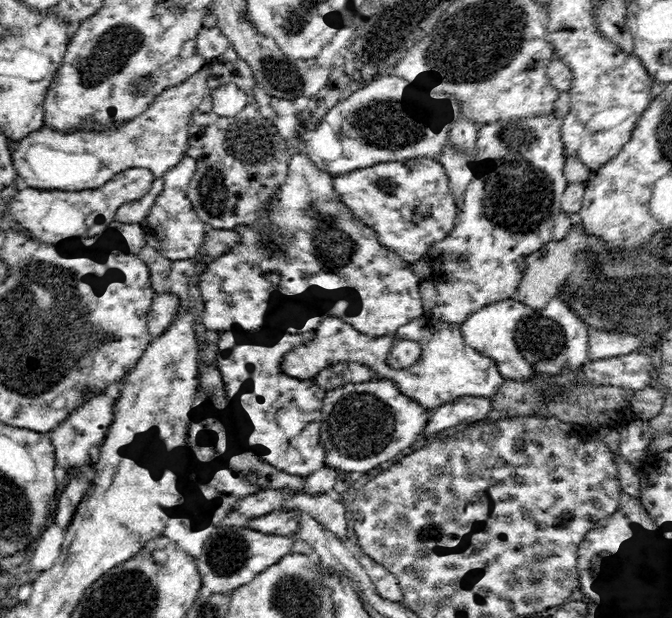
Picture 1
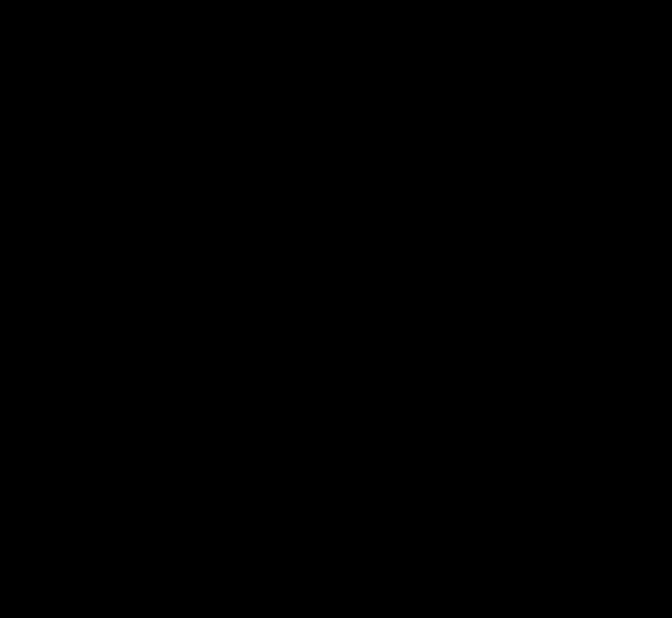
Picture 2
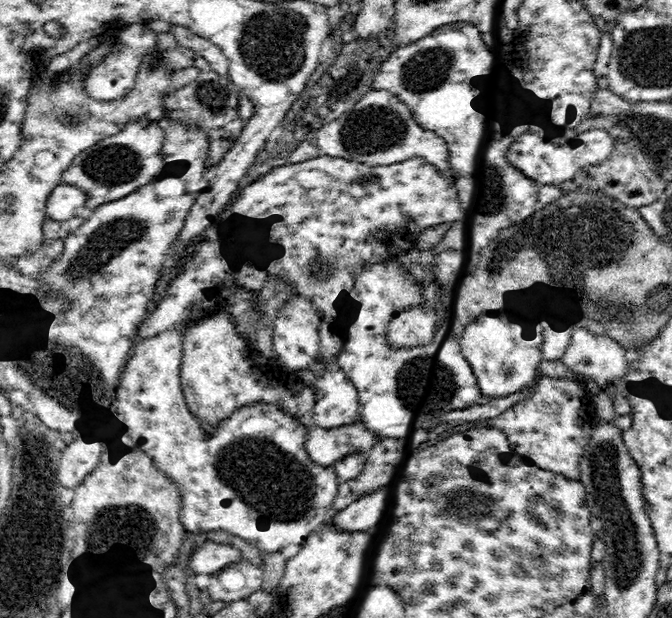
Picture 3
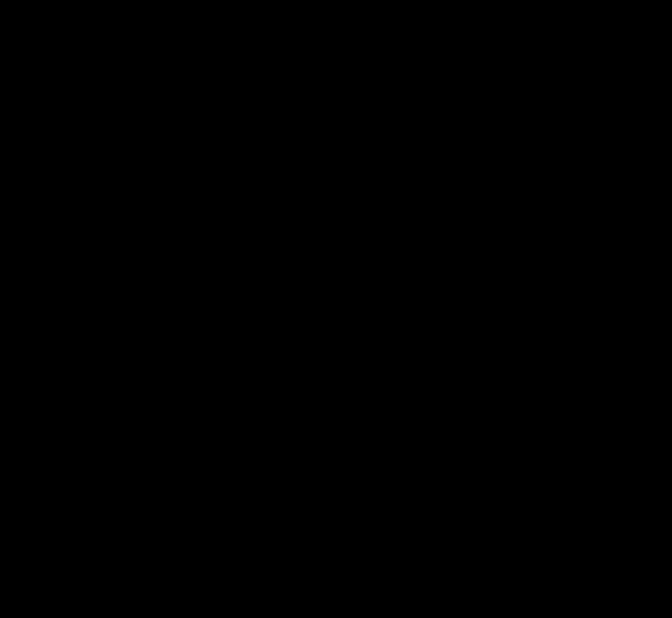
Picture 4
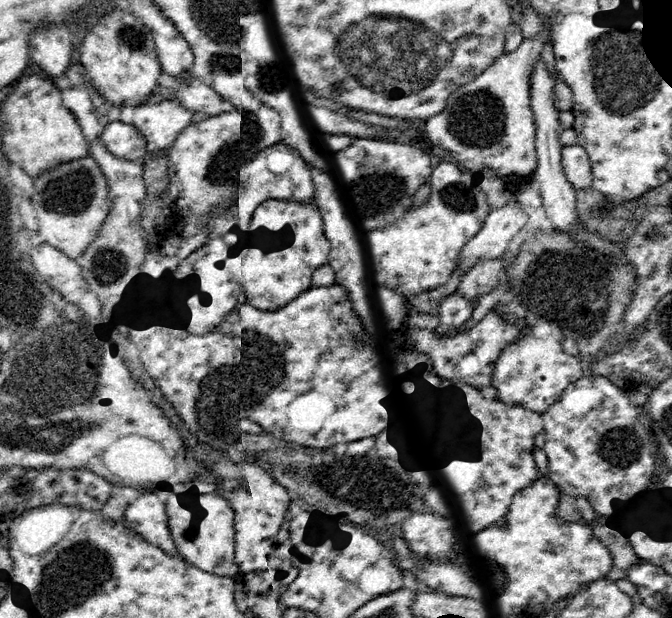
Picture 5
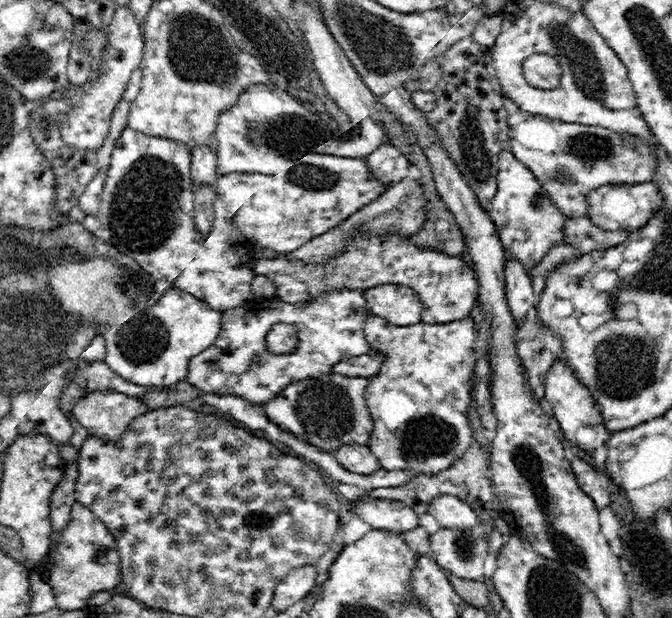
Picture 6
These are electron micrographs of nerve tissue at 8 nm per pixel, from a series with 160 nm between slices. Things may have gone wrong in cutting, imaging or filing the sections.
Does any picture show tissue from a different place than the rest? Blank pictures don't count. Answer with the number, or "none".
none

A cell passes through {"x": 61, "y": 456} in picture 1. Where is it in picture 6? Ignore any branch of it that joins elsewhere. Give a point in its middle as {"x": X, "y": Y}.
{"x": 573, "y": 406}

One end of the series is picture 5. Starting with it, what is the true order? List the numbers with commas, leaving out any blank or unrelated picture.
5, 3, 6, 1

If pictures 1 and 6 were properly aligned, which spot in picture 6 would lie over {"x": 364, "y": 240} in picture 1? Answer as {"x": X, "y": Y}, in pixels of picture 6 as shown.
{"x": 329, "y": 229}

